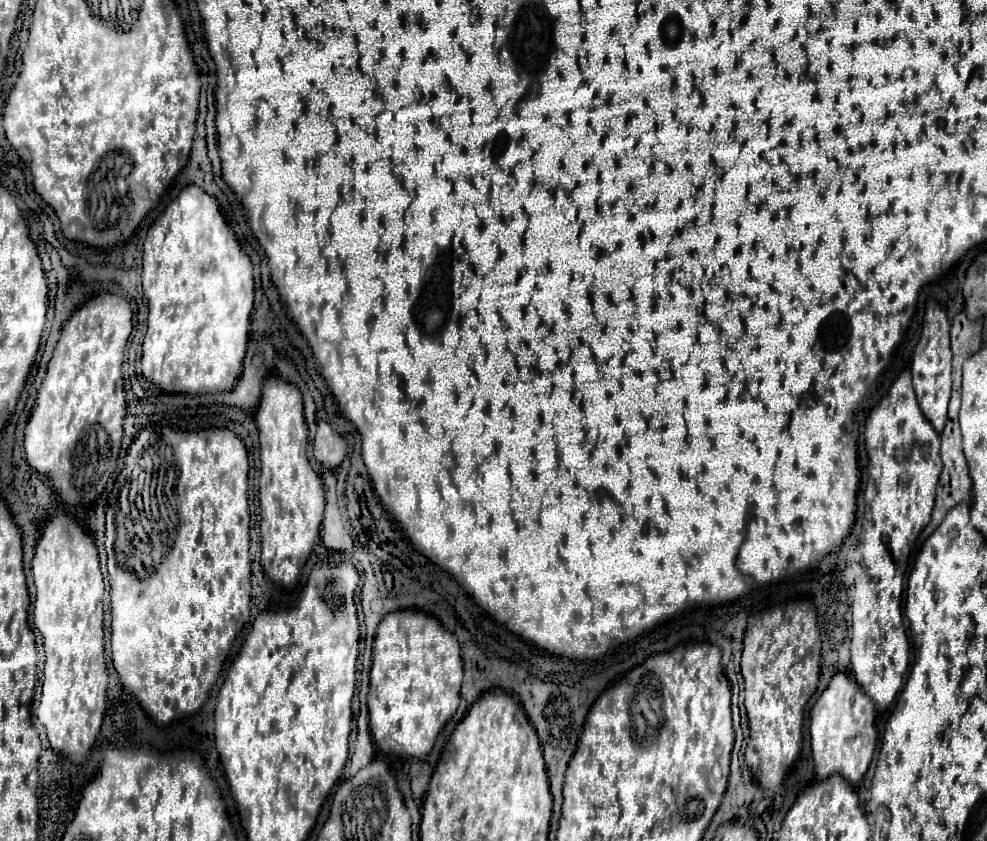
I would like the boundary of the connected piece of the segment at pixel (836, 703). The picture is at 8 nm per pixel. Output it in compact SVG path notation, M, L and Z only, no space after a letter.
M836 674L828 688L818 698L810 714L810 736L812 736L812 758L816 766L816 776L820 780L840 774L848 784L858 784L868 772L874 750L876 750L876 706L862 692L862 688L848 676Z

